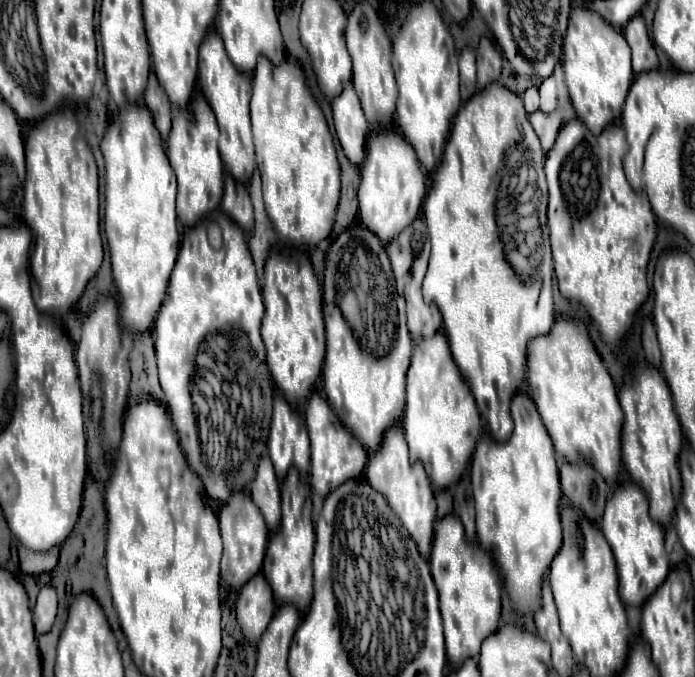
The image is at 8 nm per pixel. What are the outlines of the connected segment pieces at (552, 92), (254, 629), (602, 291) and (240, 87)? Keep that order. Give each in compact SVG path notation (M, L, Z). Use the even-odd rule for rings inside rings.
M550 76L542 80L540 84L540 110L542 112L552 112L558 106L558 96L556 96L556 78Z
M260 572L256 578L250 578L238 594L236 616L244 638L258 642L274 614L274 608L276 602L272 602L272 590L268 590L268 582L264 582L264 572Z
M578 118L568 120L546 156L546 178L550 188L548 228L554 254L554 270L562 296L580 302L602 338L616 348L630 330L632 318L648 296L646 266L656 238L656 216L648 206L646 192L636 192L622 170L626 134L618 124L606 126L598 136ZM572 170L576 180L576 206L586 214L570 214L562 194L560 176Z
M216 30L208 32L200 46L200 88L204 96L210 100L210 106L216 114L218 128L220 128L220 154L224 160L226 170L238 178L240 182L248 184L250 176L256 168L254 160L254 142L252 142L252 128L250 128L250 98L252 98L252 76L240 74L232 62L228 62L228 54L224 54L224 42L220 42L220 34Z

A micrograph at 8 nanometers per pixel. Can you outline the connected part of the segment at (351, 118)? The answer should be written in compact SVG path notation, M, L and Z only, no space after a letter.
M348 80L348 86L344 86L344 94L332 102L334 112L334 128L336 136L350 158L352 164L360 166L366 158L366 136L370 132L368 120L364 118L364 112L360 110L360 100L356 98L356 90L352 90L352 82Z

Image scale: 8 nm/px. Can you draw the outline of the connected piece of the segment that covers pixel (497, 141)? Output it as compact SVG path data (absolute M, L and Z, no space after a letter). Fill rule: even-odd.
M500 82L486 86L476 92L468 102L464 102L452 122L452 132L446 142L446 150L440 166L432 176L432 188L422 206L424 220L428 224L428 236L432 244L430 266L422 284L424 298L438 304L444 330L450 342L450 350L456 366L472 388L478 410L488 422L488 428L494 438L506 438L512 434L510 418L510 400L518 392L522 380L526 378L526 344L528 340L548 334L552 327L550 322L538 320L538 298L542 288L542 276L524 282L506 261L503 244L499 238L495 210L498 192L498 170L504 162L504 152L510 142L520 142L528 146L532 154L540 148L540 140L528 122L530 114L524 110L524 102L518 94L504 88Z

